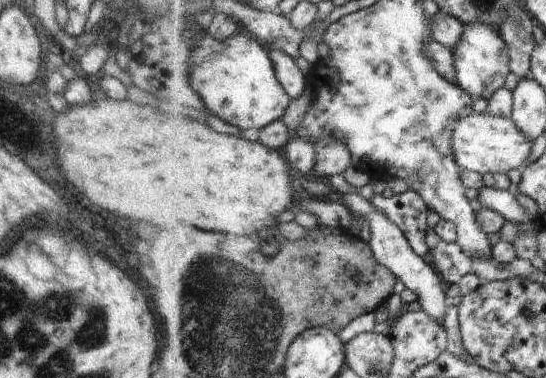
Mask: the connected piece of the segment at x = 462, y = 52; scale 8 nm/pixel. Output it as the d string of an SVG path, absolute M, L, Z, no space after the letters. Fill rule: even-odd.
M466 23L462 41L453 48L453 51L457 73L455 83L475 99L484 98L489 101L506 85L508 75L513 72L510 45L496 27L482 25L482 23Z

